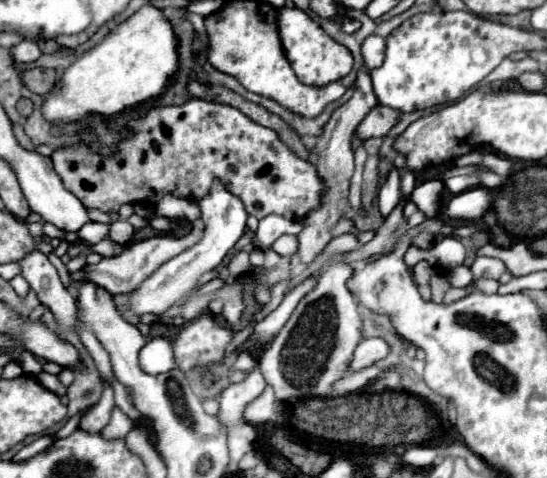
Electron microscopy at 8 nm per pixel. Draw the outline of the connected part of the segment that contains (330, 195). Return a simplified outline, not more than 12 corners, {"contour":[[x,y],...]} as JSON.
{"contour":[[361,70],[313,146],[319,208],[297,234],[311,262],[333,238],[353,176],[355,126],[377,104]]}

